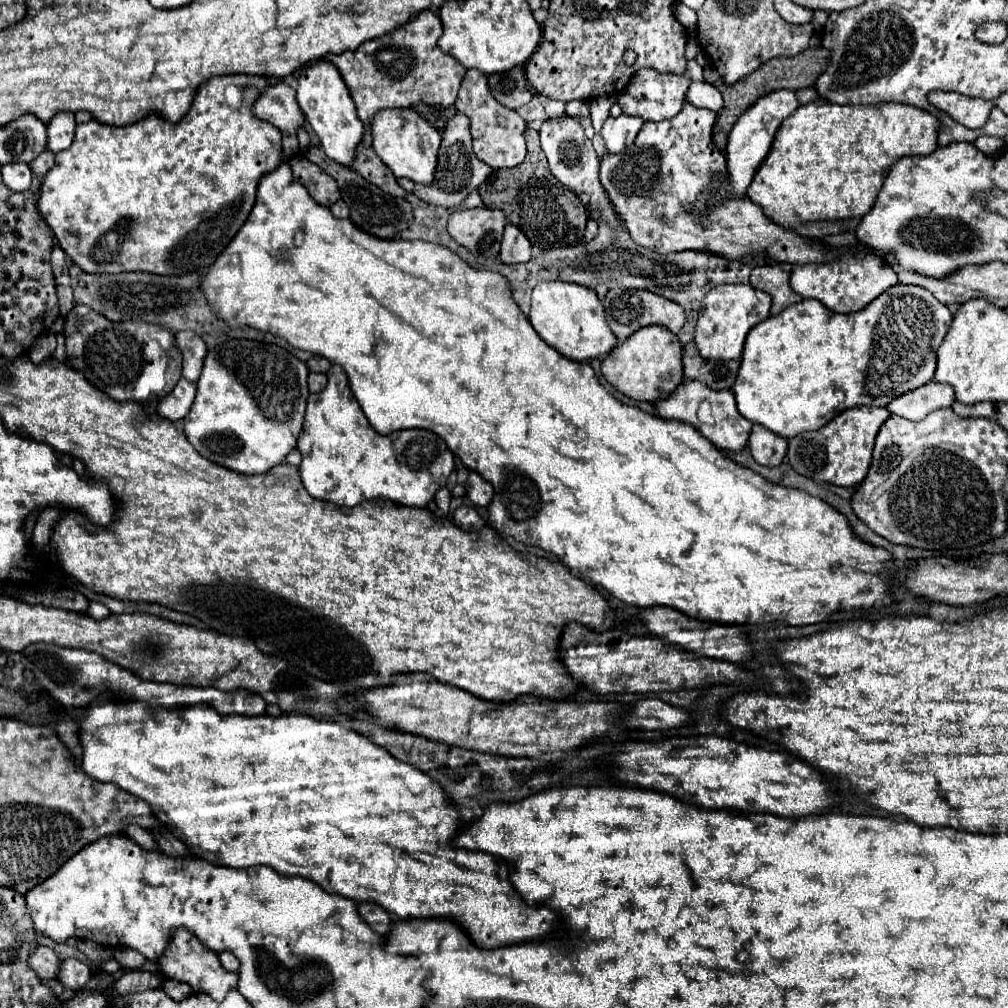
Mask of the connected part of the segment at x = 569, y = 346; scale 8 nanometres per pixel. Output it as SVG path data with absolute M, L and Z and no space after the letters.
M541 282L533 290L529 322L535 332L561 356L569 360L603 360L617 346L615 334L609 330L603 304L599 302L595 290L569 284L569 282Z

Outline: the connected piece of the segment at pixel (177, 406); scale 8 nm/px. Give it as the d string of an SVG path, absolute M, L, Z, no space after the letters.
M181 378L181 380L175 384L175 388L173 388L165 398L161 398L161 402L159 402L159 406L157 406L157 412L159 412L163 418L171 420L171 422L181 420L181 418L189 412L191 404L193 404L193 400L195 400L195 392L197 392L197 390L195 390L195 384L191 384L189 380Z

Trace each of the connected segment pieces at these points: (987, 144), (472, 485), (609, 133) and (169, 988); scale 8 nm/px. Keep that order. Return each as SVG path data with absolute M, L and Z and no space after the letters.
M979 136L975 140L975 148L983 154L995 154L1005 146L1003 138L991 138L991 136Z
M469 472L469 478L467 478L467 496L469 500L475 504L475 506L487 506L491 502L491 496L493 496L493 486L483 478L479 476L477 472Z
M621 114L619 118L609 116L601 130L607 152L621 154L625 150L625 146L635 142L635 136L641 126L643 126L643 120L635 118L635 116L625 116L625 114Z
M165 980L163 990L165 990L171 998L175 998L177 1002L183 1000L183 998L187 998L187 996L193 992L191 986L187 986L187 984L183 984L183 982L177 982L177 980Z

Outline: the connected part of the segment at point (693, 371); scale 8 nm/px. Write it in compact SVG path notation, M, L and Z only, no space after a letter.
M695 342L683 346L683 368L687 380L699 380L713 390L729 390L737 378L739 362L701 362L699 364L699 350Z

